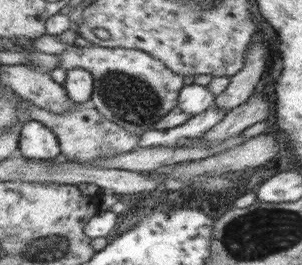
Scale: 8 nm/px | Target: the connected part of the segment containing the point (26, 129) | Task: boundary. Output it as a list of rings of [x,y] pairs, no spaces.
[[[30,120],[22,126],[18,147],[25,158],[39,161],[56,158],[61,153],[56,134],[36,120]]]

